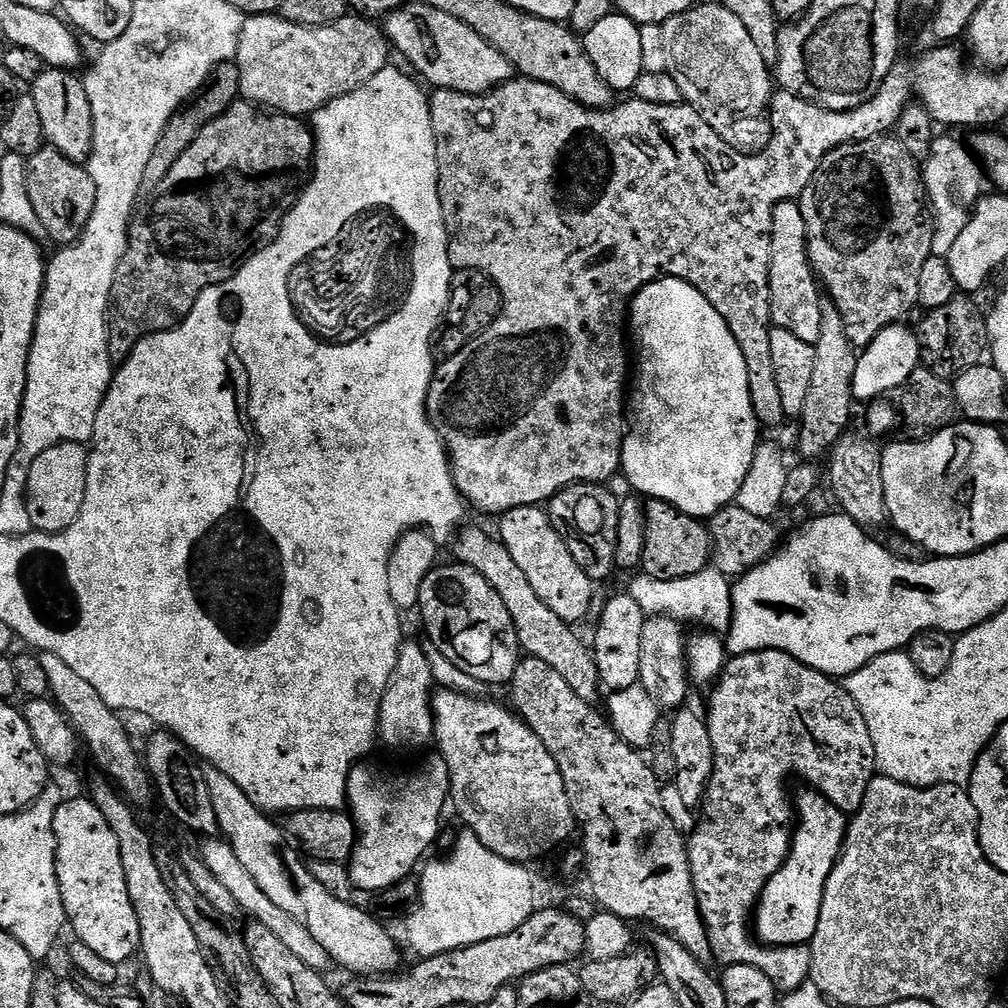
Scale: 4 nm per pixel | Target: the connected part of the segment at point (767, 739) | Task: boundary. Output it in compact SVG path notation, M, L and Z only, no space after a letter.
M767 648L761 652L747 652L741 656L732 656L725 663L720 679L715 681L712 690L712 701L708 704L706 719L710 730L710 742L714 742L714 774L710 778L706 795L702 801L702 819L697 823L695 832L687 837L688 861L692 867L692 881L696 887L698 906L701 914L703 914L707 936L710 938L713 959L718 964L720 962L721 967L725 968L734 964L755 966L757 970L762 970L762 974L766 974L766 978L770 978L770 982L774 982L777 993L793 992L798 990L803 984L809 983L812 974L811 947L808 944L767 947L754 935L752 925L760 895L764 893L764 888L770 882L770 878L774 878L774 874L779 872L779 868L784 865L786 859L783 851L781 853L772 852L772 776L780 776L783 772L796 770L797 774L808 783L805 785L811 786L817 792L821 792L830 803L836 804L841 812L855 814L862 806L862 798L866 798L866 790L870 786L873 776L877 775L874 743L871 741L870 732L867 729L866 719L862 716L862 711L859 710L854 698L847 692L843 683L837 682L833 677L822 674L802 662L798 662L790 654L779 652L773 648Z

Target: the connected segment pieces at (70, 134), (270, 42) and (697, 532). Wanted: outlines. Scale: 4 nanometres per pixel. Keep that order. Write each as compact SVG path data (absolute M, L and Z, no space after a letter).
M45 67L44 73L30 86L30 94L38 105L42 117L44 139L76 164L84 164L92 153L94 142L94 114L90 110L90 98L86 98L86 86L75 71L67 68Z
M269 14L248 16L245 19L234 63L240 67L242 74L240 95L243 99L273 112L285 112L288 116L304 118L315 114L319 108L325 108L331 100L361 88L367 80L374 78L374 74L389 67L388 52L390 45L383 27L359 14L349 14L321 28L298 26L294 22L286 22L279 14Z
M649 499L646 510L646 554L642 565L645 576L662 578L690 578L698 570L712 564L712 539L703 519L686 514L665 500Z

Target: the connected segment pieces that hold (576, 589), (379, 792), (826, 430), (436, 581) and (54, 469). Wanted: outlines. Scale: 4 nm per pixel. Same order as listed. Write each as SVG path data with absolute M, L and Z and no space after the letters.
M522 506L503 513L499 520L498 538L525 572L530 586L534 586L534 594L538 594L538 598L558 614L558 618L567 624L579 625L579 620L592 608L594 581L582 566L578 566L578 562L574 562L574 554L570 554L558 530L554 530L547 511L540 506Z
M432 754L417 772L408 772L405 776L371 768L368 762L357 764L348 779L346 801L359 833L350 861L353 885L359 891L361 888L364 892L379 894L409 879L429 855L428 847L440 832L444 804L446 808L449 800L450 770L439 754Z
M821 299L822 334L814 345L814 375L810 377L810 391L806 393L806 406L798 418L800 424L800 452L808 462L820 462L835 448L837 442L849 431L848 423L852 420L852 383L858 359L857 349L852 347L842 322L831 299Z
M451 563L445 568L443 566L433 568L430 574L426 574L426 582L422 582L418 612L424 615L424 624L428 627L427 639L434 646L438 646L438 650L442 650L442 654L446 654L446 658L450 658L450 662L458 666L458 670L466 670L470 678L478 678L478 682L485 686L511 685L514 670L522 658L518 634L514 630L514 618L510 618L510 610L506 610L502 598L498 598L498 590L494 590L490 582L482 578L482 574L478 574L465 564Z
M62 442L34 458L34 466L28 471L28 509L35 531L64 532L74 526L78 514L82 514L82 502L86 502L88 453L83 444Z

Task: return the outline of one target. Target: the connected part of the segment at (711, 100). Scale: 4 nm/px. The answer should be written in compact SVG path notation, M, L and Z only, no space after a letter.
M706 2L682 14L674 14L674 18L667 20L662 27L670 71L684 100L697 108L704 121L734 150L745 152L747 156L761 152L772 137L769 108L774 95L774 76L762 54L758 54L758 46L754 46L754 38L750 38L746 26L742 26L742 21L730 14L723 3Z

